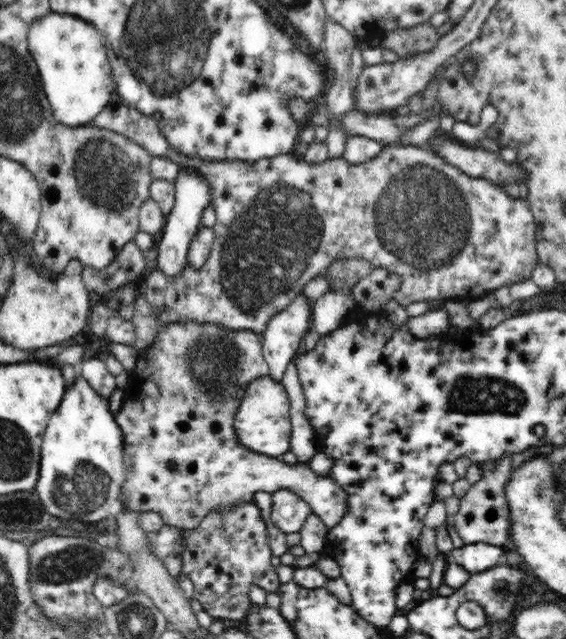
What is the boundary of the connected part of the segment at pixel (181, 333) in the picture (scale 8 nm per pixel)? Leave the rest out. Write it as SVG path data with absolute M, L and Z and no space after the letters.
M171 323L169 326L161 326L159 332L153 340L153 344L147 347L147 352L143 356L145 370L135 370L126 372L122 387L127 396L123 401L121 410L116 412L115 420L120 425L124 434L124 460L126 481L122 484L118 502L121 509L129 507L139 512L147 511L161 515L165 525L179 527L180 529L193 529L199 526L199 522L209 514L213 508L229 508L233 504L241 504L245 500L252 500L256 492L274 493L278 490L287 489L299 495L303 501L309 505L311 512L321 519L329 528L342 520L343 516L349 511L347 504L347 493L341 488L331 476L316 476L307 464L289 464L280 457L270 457L258 452L249 451L243 444L239 444L239 439L235 440L235 432L231 432L231 420L235 420L235 408L239 408L239 400L243 400L244 393L248 384L259 377L269 374L269 367L262 353L261 334L253 331L229 331L225 327L217 327L212 323Z

